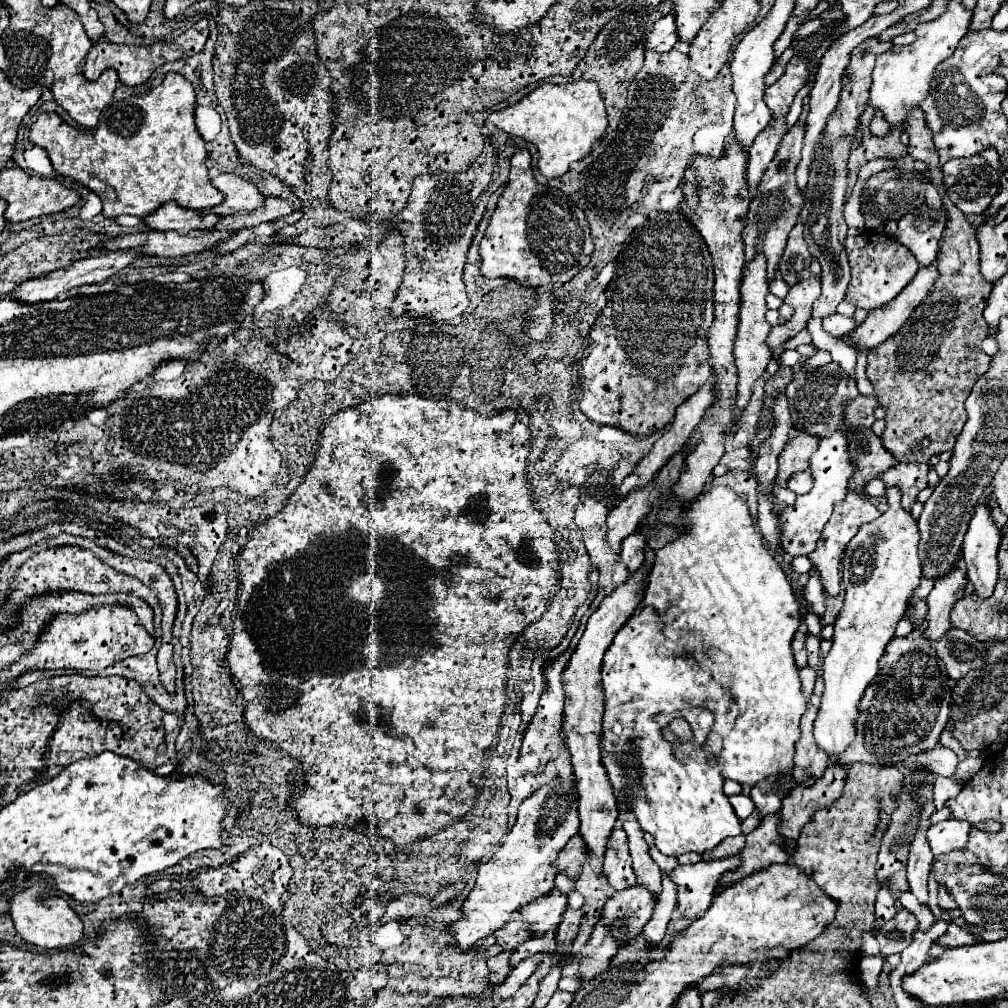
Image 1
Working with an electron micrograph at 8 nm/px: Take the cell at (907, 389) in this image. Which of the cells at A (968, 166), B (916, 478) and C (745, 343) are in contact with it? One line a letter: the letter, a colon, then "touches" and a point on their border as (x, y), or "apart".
A: touches (947, 196)
B: touches (913, 461)
C: apart

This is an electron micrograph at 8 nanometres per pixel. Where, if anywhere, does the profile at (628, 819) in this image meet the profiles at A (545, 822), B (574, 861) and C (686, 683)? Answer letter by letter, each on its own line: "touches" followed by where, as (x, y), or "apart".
A: apart
B: apart
C: touches (635, 817)

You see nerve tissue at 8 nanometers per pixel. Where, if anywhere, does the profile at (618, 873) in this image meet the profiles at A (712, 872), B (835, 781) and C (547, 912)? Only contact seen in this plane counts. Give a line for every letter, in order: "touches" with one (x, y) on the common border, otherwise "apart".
A: apart
B: apart
C: apart

